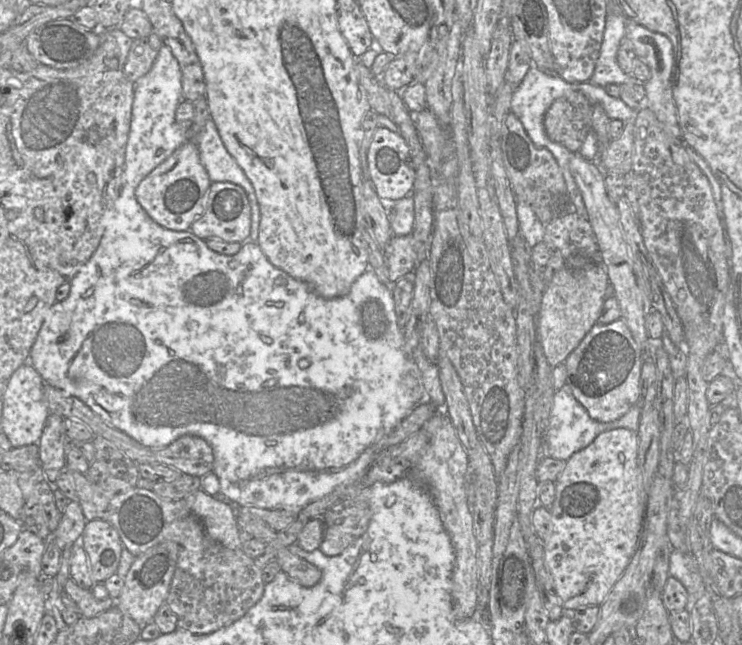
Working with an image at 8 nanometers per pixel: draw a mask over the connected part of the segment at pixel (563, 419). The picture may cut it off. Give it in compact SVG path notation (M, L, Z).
M564 385L561 389L555 391L552 407L543 434L543 450L545 456L554 459L567 461L574 453L586 448L594 439L604 431L616 428L626 428L637 431L641 416L641 408L635 405L621 418L612 422L598 422L593 420L586 409L575 399L570 387Z

